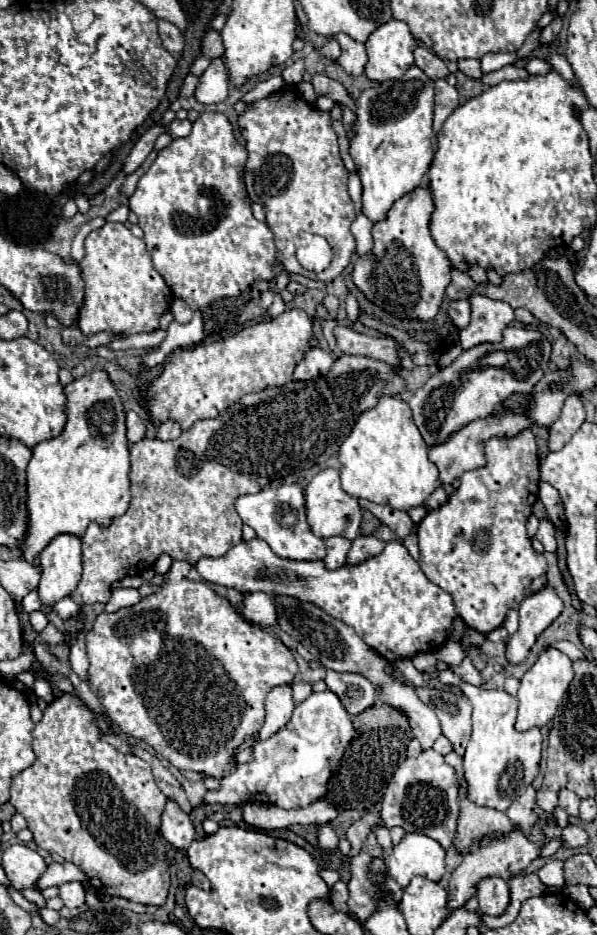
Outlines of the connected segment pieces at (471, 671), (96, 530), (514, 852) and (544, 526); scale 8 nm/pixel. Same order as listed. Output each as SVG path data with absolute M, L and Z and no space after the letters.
M469 656L461 662L461 666L451 668L451 670L455 670L455 672L463 678L463 682L469 682L469 684L475 684L475 686L481 686L481 684L483 684L481 672L471 664L471 658L469 658Z
M341 356L335 360L335 392L331 390L331 384L327 380L327 376L319 376L317 380L309 380L309 382L289 382L281 388L267 388L263 392L257 392L257 394L249 394L245 398L241 398L239 402L235 402L233 406L229 406L221 418L213 418L213 420L199 420L195 422L187 432L183 432L177 440L157 440L157 438L143 438L141 442L133 444L131 446L131 472L129 472L129 480L131 480L131 504L129 504L129 510L115 518L107 528L101 528L97 524L91 524L87 528L87 534L81 538L83 542L83 576L81 576L81 582L77 584L77 588L73 590L71 598L75 604L79 606L85 606L85 604L95 604L95 602L107 602L111 598L111 592L113 592L113 584L119 582L121 578L125 576L141 576L147 568L151 568L157 560L159 554L169 554L173 560L187 560L189 564L195 564L195 560L203 558L203 556L209 556L209 558L219 558L223 556L231 546L239 544L243 540L241 536L241 528L243 528L243 520L239 518L237 510L235 510L235 500L241 496L241 494L253 494L253 492L259 492L263 490L267 484L271 484L273 480L279 480L283 478L285 474L293 474L293 472L301 472L301 470L307 470L315 464L323 464L327 458L331 458L331 454L337 454L339 446L343 444L343 440L347 438L347 432L353 428L355 420L365 412L365 410L371 410L379 396L395 396L395 394L401 394L405 392L407 384L405 380L397 374L397 368L395 366L389 366L387 362L381 362L381 360L375 360L375 358L367 358L367 356Z
M535 828L535 832L531 832L531 836L523 836L519 830L513 830L511 834L503 836L501 840L483 838L483 842L473 852L469 852L463 858L463 862L453 870L453 874L449 878L449 884L447 884L447 892L449 892L447 908L449 910L463 908L467 904L467 900L477 894L477 884L483 878L497 876L497 878L509 880L511 876L523 872L539 856L541 848L543 848L543 832L539 832L539 828Z
M545 518L539 520L539 530L537 530L535 536L541 540L541 544L545 546L547 552L555 552L555 548L557 548L557 542L555 542L555 526L549 520L545 520Z

